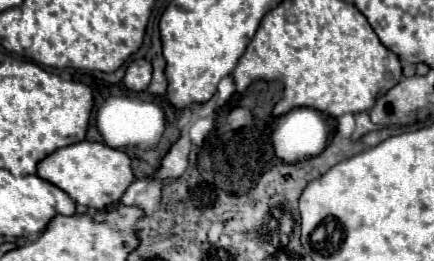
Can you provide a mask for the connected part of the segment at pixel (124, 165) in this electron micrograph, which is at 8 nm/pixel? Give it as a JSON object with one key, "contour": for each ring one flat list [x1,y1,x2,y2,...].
{"contour":[[80,141,80,143,56,149,54,153,46,155,38,163,36,175,60,187,76,203,90,207,90,209,102,209,102,207,114,205,118,199,122,199,124,191,134,181,130,157,124,151,112,149,104,143,90,143,90,141]]}

